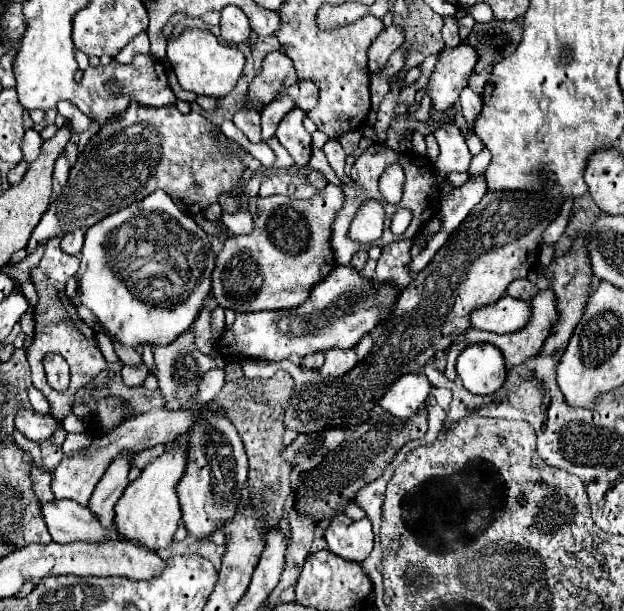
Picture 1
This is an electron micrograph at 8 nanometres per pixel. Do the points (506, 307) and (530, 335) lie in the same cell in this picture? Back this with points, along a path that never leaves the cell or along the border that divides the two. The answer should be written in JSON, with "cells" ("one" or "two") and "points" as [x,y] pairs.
{"cells":"two","points":[[471,327],[480,331],[490,332],[493,335],[503,335],[517,332],[517,330],[524,328],[527,325],[527,322],[529,321],[529,303]]}

